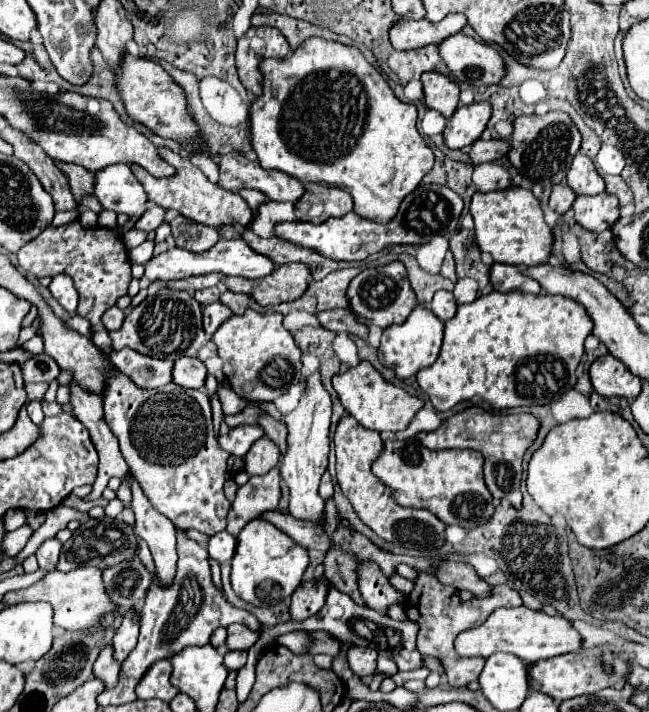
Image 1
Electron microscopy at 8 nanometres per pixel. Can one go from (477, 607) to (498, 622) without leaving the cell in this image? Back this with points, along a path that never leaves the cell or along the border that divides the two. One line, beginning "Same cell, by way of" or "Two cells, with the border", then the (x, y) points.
Two cells, with the border (485, 659), (482, 657), (460, 656), (455, 649), (455, 639), (458, 637), (458, 634), (483, 624), (490, 617), (490, 614), (498, 608), (523, 606)

